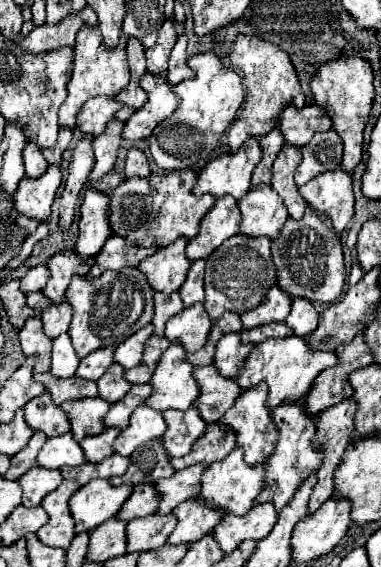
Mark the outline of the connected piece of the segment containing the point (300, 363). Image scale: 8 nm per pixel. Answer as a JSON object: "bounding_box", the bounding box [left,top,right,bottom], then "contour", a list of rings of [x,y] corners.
{"bounding_box":[236,337,336,411],"contour":[[[286,337],[286,339],[266,339],[264,343],[254,345],[254,349],[248,353],[248,359],[244,359],[244,371],[236,375],[236,383],[242,391],[248,387],[256,387],[258,383],[268,385],[268,409],[274,411],[280,403],[294,403],[300,401],[308,391],[312,381],[322,373],[324,369],[332,367],[336,363],[334,351],[312,351],[308,343],[302,337]]]}

